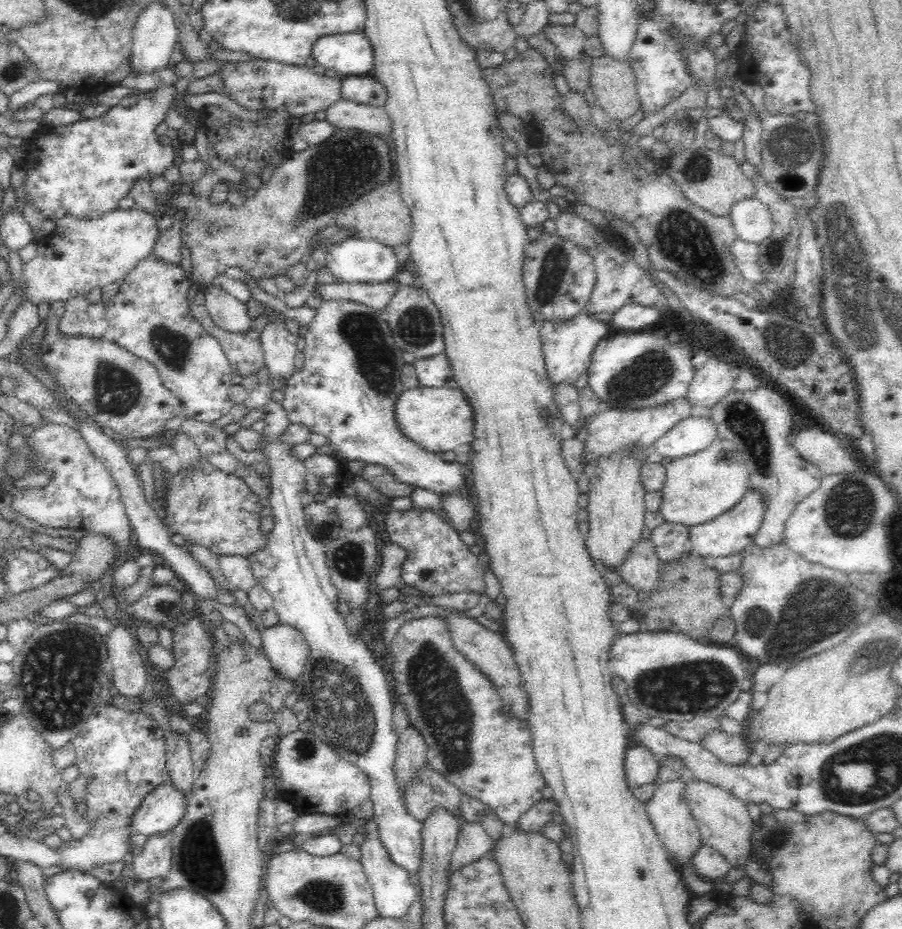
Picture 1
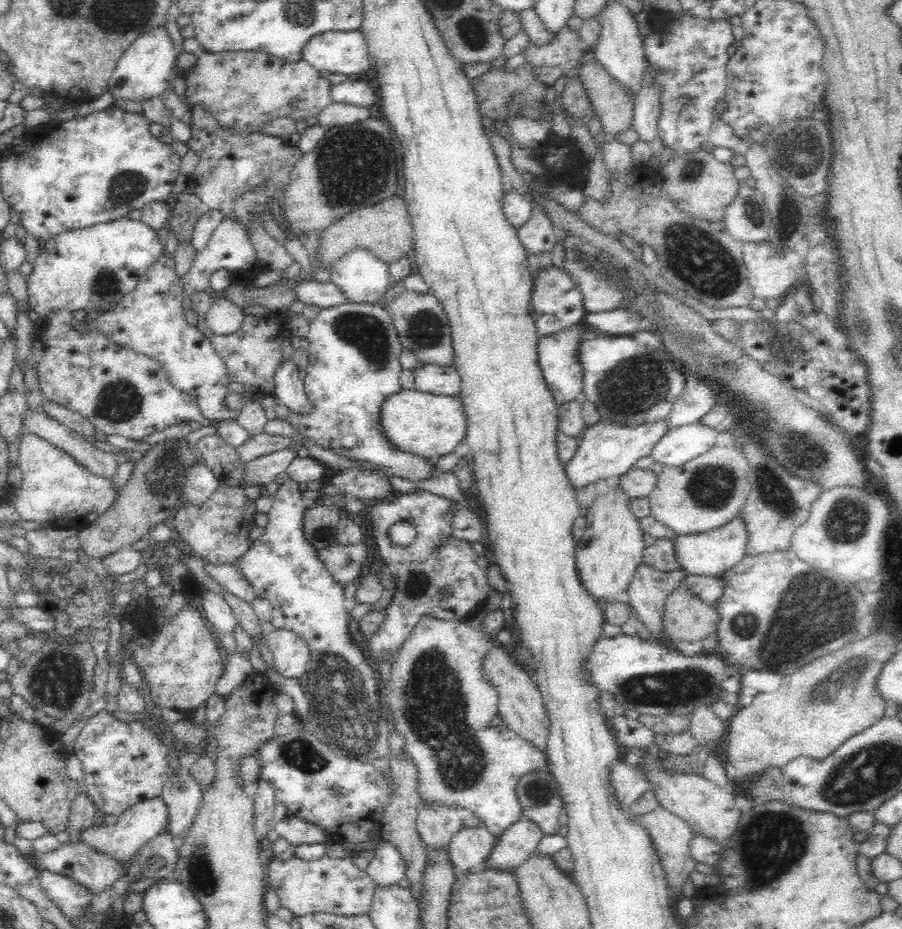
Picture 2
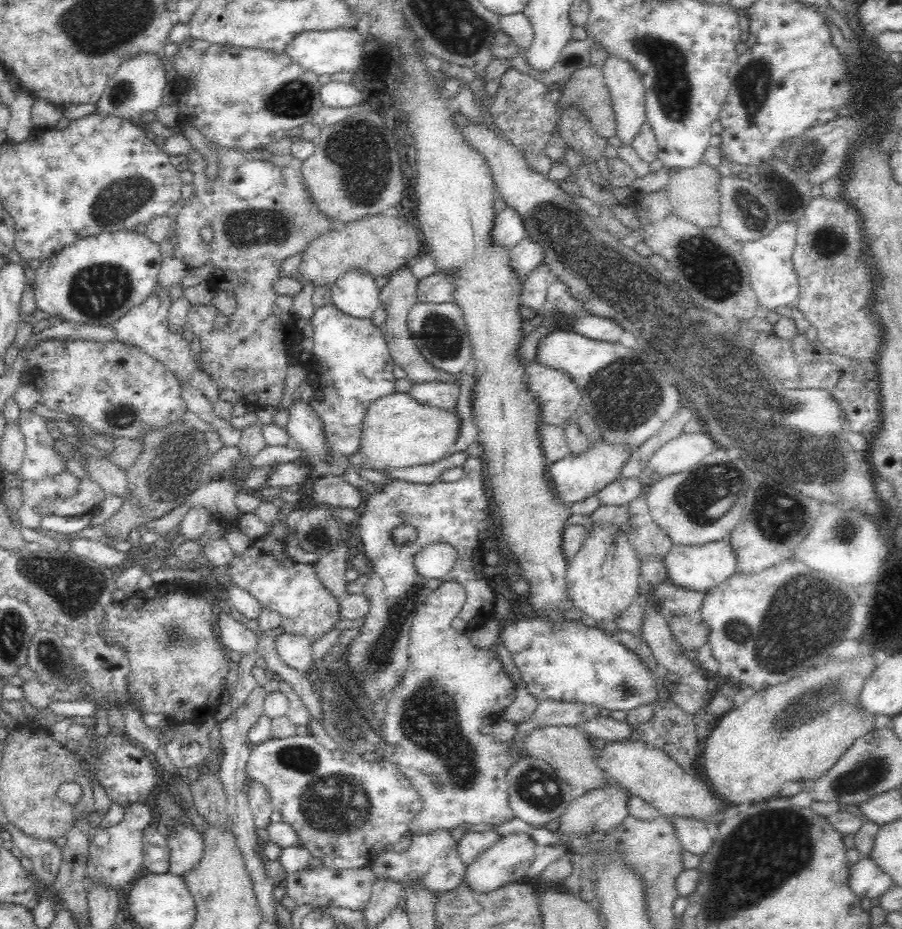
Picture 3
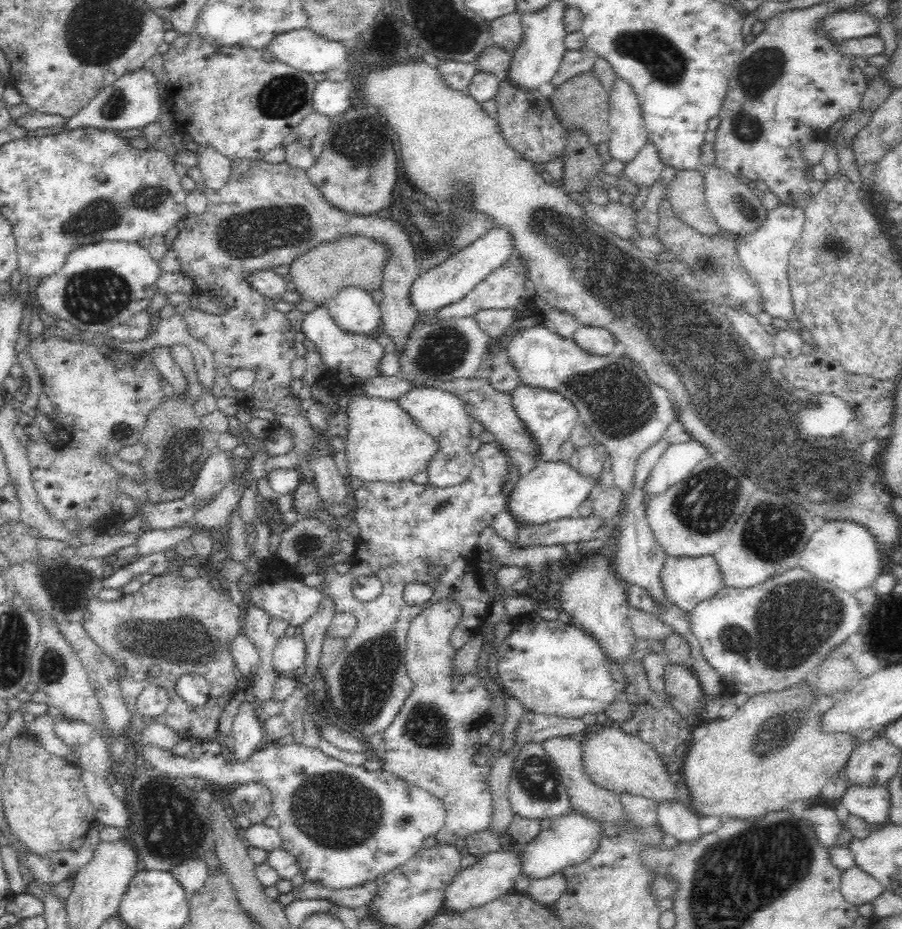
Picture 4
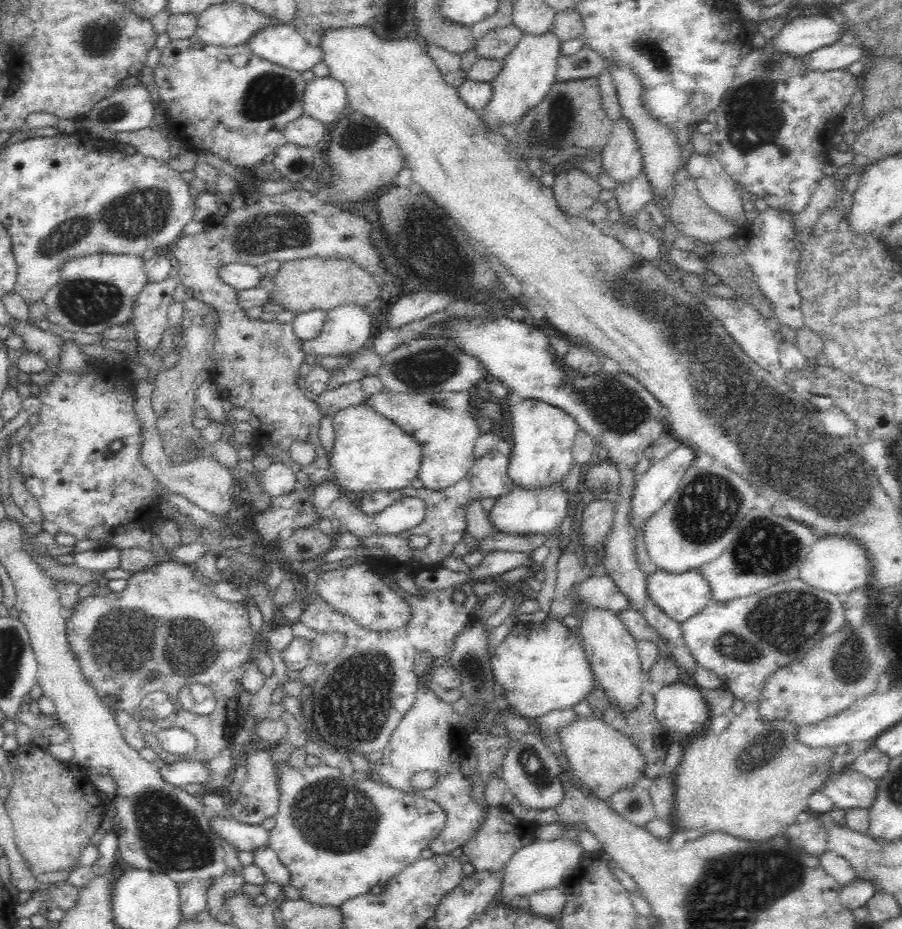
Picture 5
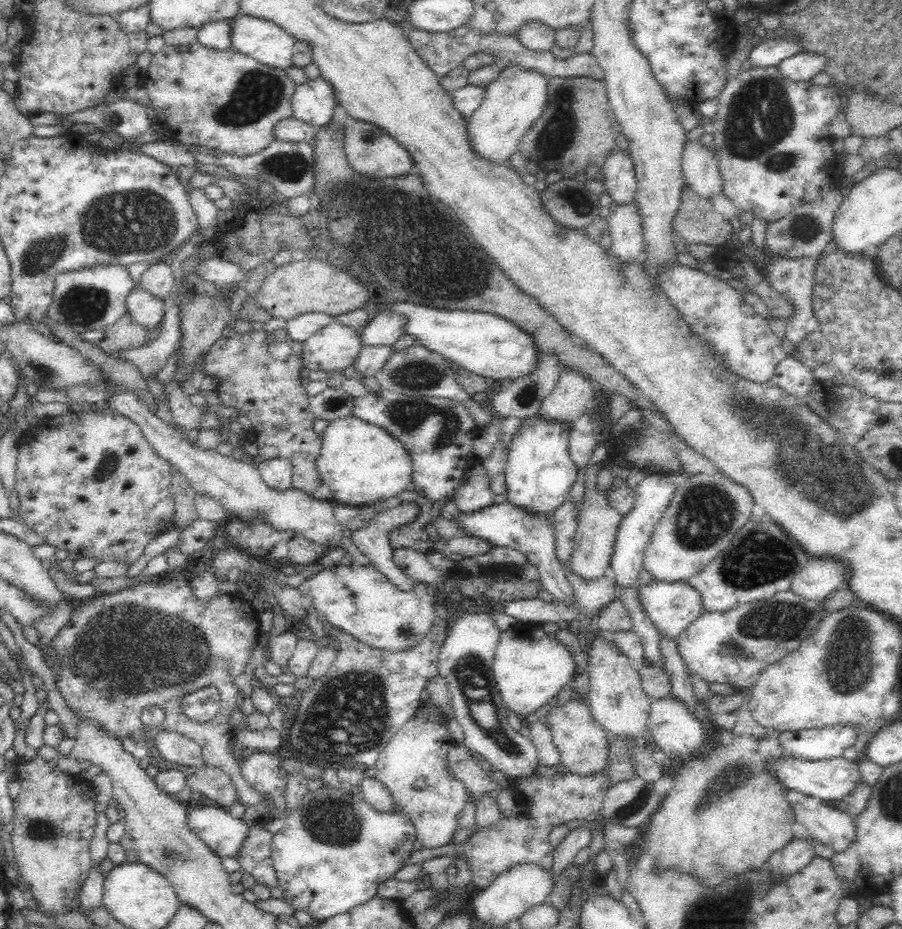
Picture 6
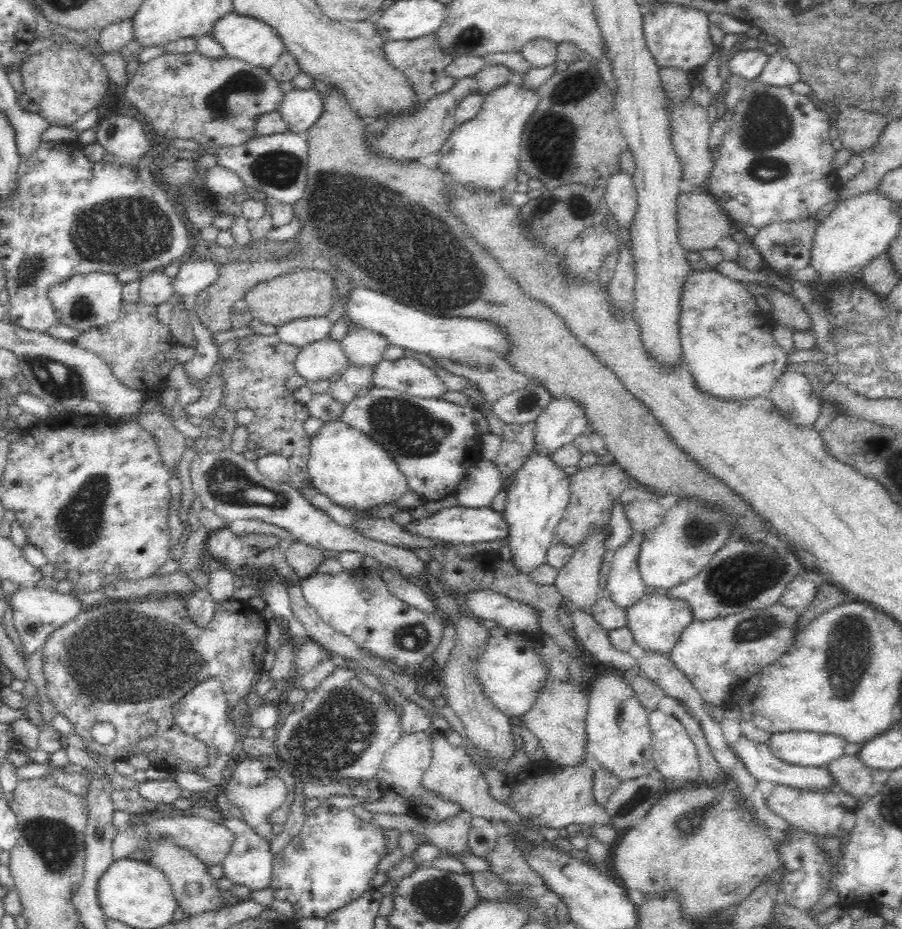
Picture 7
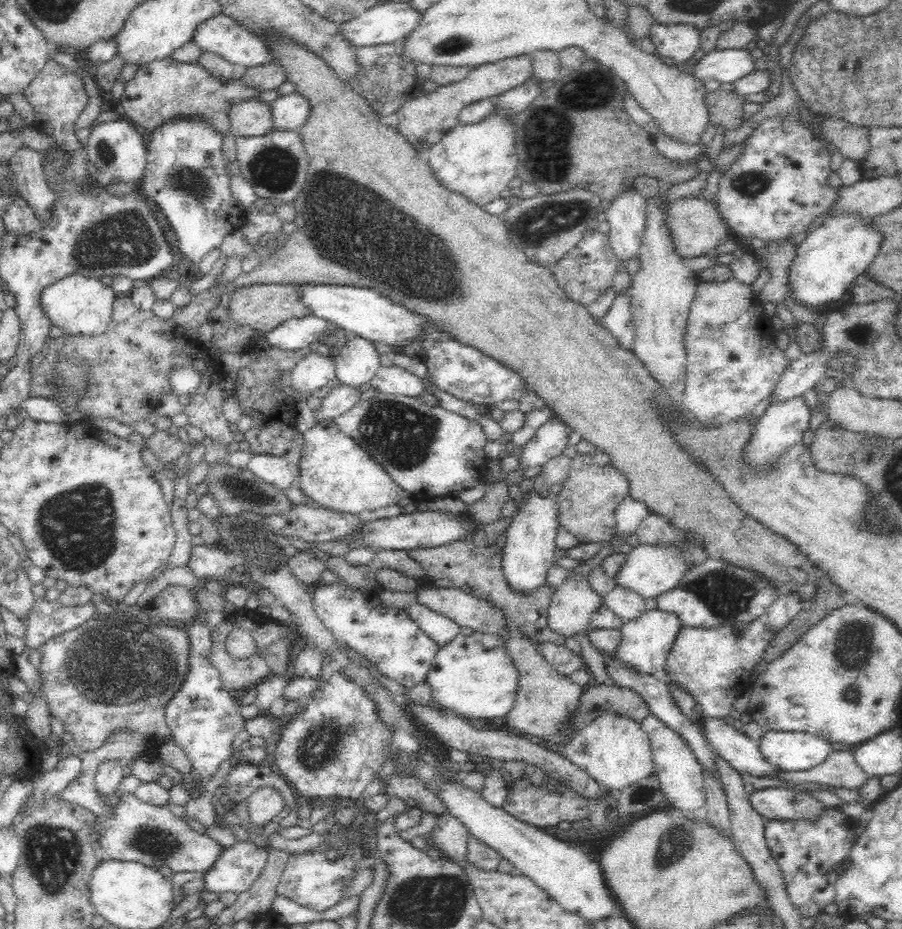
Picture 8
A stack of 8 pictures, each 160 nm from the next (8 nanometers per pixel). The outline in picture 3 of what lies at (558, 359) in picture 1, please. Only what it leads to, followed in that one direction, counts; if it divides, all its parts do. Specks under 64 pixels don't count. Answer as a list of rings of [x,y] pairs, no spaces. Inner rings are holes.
[[[532,360],[525,366],[524,381],[541,409],[541,423],[561,426],[582,406],[581,393],[568,375]]]

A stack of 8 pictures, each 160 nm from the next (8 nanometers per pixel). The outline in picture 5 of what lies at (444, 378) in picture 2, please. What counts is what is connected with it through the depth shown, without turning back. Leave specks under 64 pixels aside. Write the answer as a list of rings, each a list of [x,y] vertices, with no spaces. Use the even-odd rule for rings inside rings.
[[[384,390],[364,400],[374,413],[396,424],[416,440],[422,459],[418,478],[424,488],[442,490],[462,480],[473,466],[474,446],[481,436],[474,416],[470,414],[472,394],[464,392],[394,393]]]

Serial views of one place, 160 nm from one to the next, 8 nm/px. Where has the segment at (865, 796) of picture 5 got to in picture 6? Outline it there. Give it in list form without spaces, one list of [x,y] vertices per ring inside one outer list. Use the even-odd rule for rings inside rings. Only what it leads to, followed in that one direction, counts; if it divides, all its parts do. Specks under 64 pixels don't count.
[[[783,755],[779,758],[768,758],[764,767],[788,790],[797,790],[822,801],[842,800],[863,780],[857,761],[849,761],[844,757],[811,761]]]

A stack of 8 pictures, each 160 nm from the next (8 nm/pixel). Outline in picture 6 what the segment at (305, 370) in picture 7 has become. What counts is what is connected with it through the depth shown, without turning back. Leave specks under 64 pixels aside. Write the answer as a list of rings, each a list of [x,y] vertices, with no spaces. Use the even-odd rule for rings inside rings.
[[[333,320],[302,343],[303,368],[325,373],[341,371],[353,364],[361,348],[356,329]]]

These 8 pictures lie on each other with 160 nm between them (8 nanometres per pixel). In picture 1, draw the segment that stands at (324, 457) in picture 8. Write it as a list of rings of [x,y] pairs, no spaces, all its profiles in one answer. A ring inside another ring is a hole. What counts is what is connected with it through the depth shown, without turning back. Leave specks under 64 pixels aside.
[[[458,388],[404,389],[395,405],[398,429],[418,447],[427,452],[442,454],[460,451],[473,440],[473,409]]]

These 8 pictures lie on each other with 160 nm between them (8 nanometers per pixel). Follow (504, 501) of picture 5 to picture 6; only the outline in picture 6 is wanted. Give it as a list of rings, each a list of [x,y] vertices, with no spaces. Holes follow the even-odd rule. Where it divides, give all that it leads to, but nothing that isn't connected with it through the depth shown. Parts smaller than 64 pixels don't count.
[[[508,501],[501,504],[492,503],[476,512],[460,512],[458,515],[456,525],[459,533],[462,531],[462,534],[464,533],[466,536],[487,540],[493,545],[505,546],[522,553],[528,563],[534,564],[538,568],[538,579],[543,584],[543,588],[564,605],[573,605],[575,601],[573,588],[564,575],[561,562],[555,553],[553,518],[545,520],[543,516],[533,516],[510,505]]]

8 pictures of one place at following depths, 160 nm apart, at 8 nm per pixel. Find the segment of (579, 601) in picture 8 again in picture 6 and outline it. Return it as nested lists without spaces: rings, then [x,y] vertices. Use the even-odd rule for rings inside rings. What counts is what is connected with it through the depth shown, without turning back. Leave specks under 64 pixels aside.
[[[588,464],[585,468],[587,471],[583,485],[584,504],[579,512],[578,530],[568,564],[578,577],[594,580],[604,575],[606,568],[610,565],[613,546],[623,517],[615,508],[610,506],[609,500],[604,496],[604,493],[597,489],[598,466]]]

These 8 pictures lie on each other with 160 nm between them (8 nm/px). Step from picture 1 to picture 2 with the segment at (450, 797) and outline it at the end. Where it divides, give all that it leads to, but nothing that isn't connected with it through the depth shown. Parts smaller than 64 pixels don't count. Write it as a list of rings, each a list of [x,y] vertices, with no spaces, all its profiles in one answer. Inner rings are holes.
[[[442,805],[419,806],[416,830],[426,852],[448,851],[450,841],[462,827],[477,827],[481,822],[476,815],[462,807]]]

